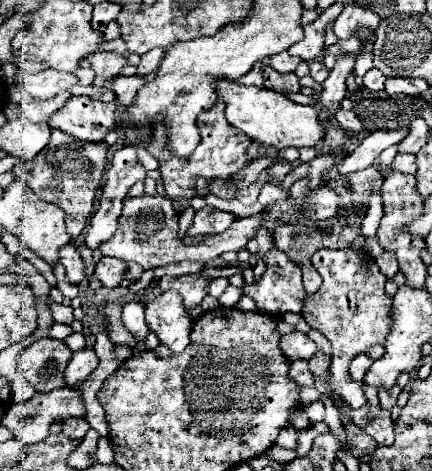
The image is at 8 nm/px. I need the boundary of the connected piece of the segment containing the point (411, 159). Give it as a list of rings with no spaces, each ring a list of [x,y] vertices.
[[[397,153],[395,161],[393,161],[393,169],[395,171],[403,171],[403,173],[411,173],[415,175],[415,155],[405,155],[405,153]]]

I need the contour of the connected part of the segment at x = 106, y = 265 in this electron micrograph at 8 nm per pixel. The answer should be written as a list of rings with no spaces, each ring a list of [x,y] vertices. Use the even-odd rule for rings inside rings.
[[[103,257],[97,263],[97,277],[99,277],[103,287],[109,287],[109,289],[119,287],[121,281],[125,279],[125,273],[127,273],[125,261],[119,261],[119,259],[113,259],[113,257]]]

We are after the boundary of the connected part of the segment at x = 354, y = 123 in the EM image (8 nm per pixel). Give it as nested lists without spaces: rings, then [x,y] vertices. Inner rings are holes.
[[[339,109],[335,113],[335,121],[347,129],[347,131],[353,131],[353,133],[361,133],[363,131],[363,123],[359,121],[359,117],[353,113],[353,111],[345,111],[345,109]]]

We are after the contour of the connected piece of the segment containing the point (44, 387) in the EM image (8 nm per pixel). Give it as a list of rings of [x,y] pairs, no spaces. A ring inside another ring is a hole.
[[[39,339],[21,351],[17,371],[35,387],[35,393],[49,393],[65,387],[63,373],[71,357],[73,351],[63,341]]]

